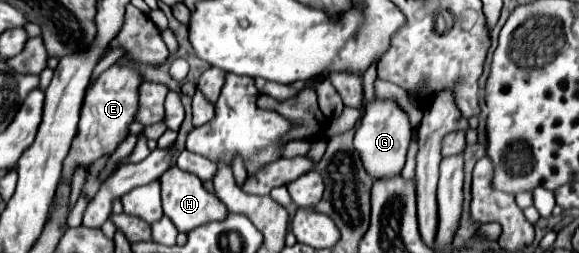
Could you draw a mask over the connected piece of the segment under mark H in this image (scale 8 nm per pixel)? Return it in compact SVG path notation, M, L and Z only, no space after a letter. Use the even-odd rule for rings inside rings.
M176 165L170 167L162 177L160 177L160 185L162 185L162 207L164 207L164 215L170 217L170 221L176 225L178 231L188 233L192 229L196 229L198 225L210 223L210 221L222 221L228 213L228 209L222 205L222 201L218 197L214 197L212 193L208 193L202 185L202 181L188 171L178 169Z

